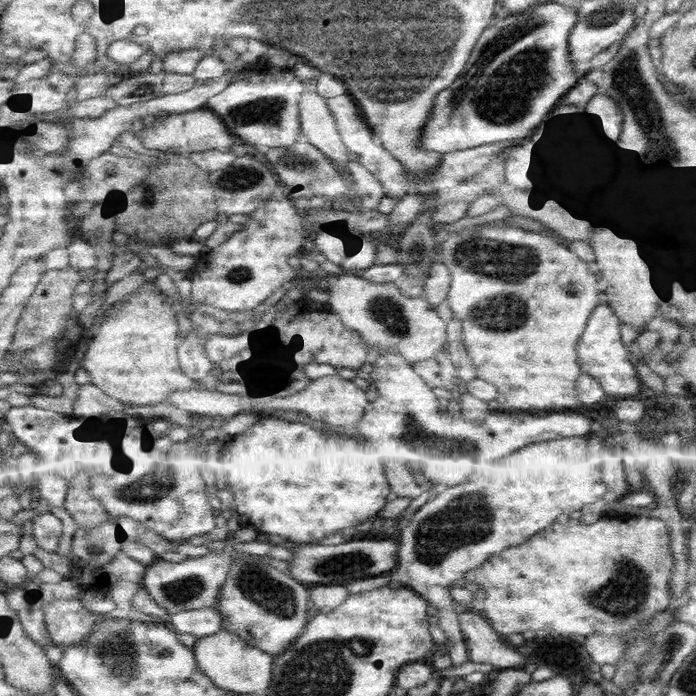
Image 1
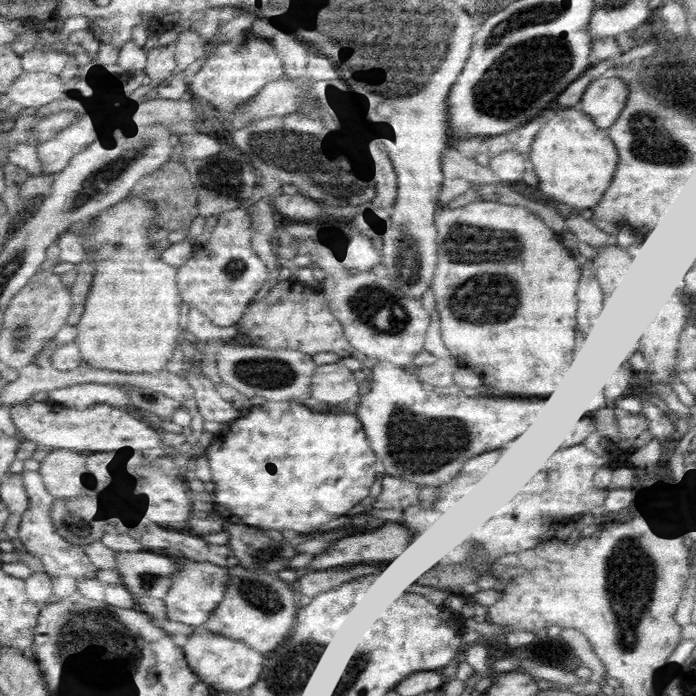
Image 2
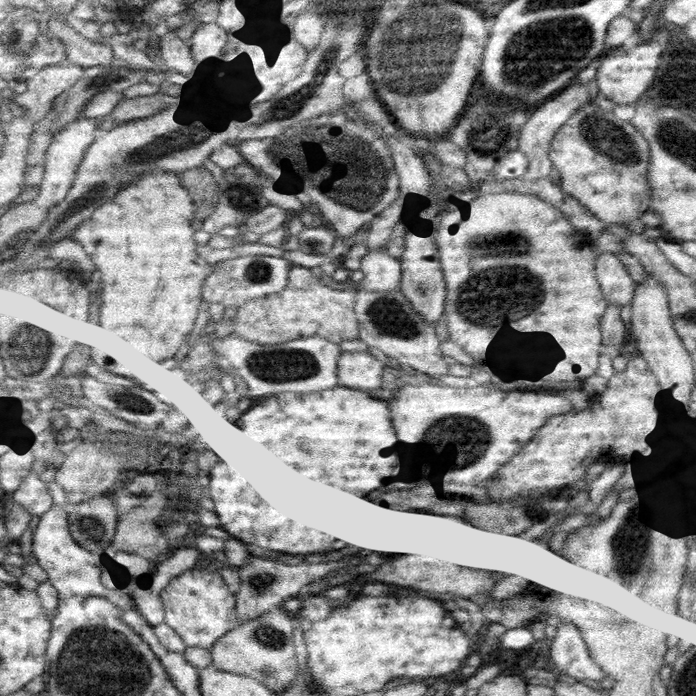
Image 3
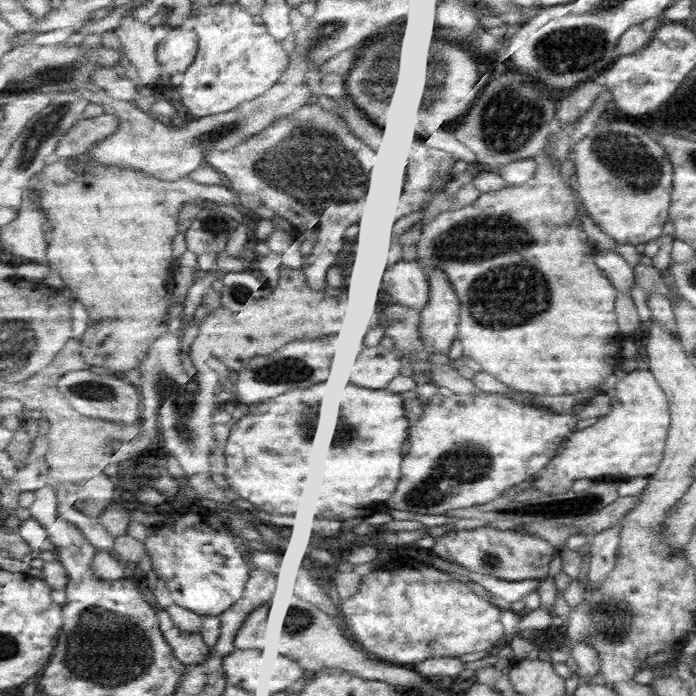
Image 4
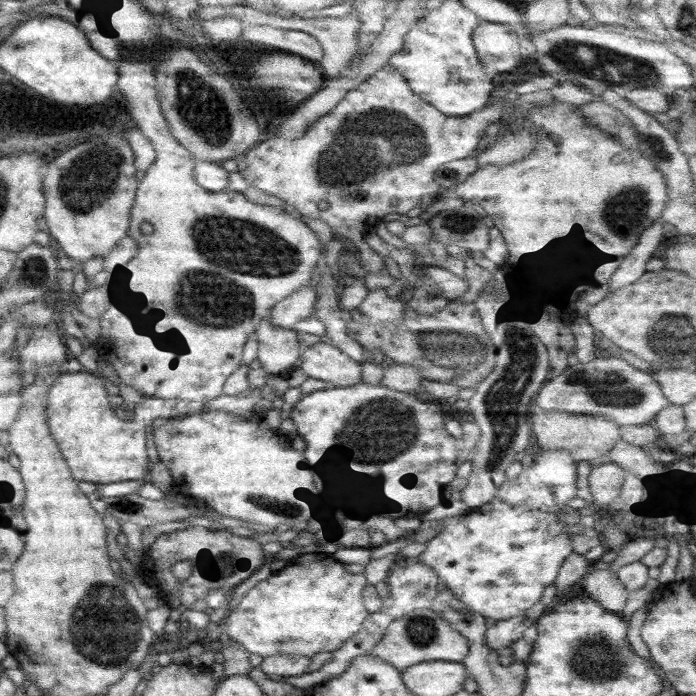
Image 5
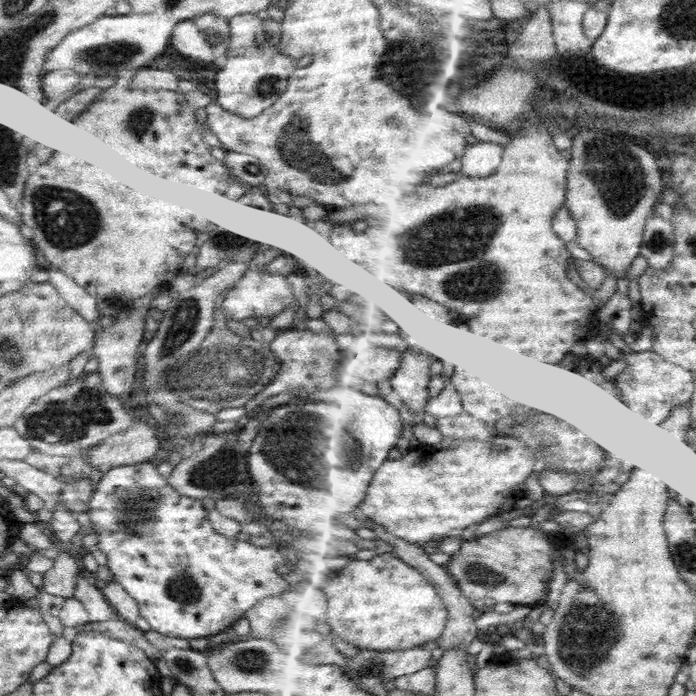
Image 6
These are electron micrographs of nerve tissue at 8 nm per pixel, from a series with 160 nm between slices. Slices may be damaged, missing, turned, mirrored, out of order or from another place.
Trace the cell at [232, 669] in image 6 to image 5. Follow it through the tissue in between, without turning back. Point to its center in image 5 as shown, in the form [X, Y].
[420, 636]

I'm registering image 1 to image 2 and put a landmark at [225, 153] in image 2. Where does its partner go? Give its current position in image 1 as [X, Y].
[239, 166]

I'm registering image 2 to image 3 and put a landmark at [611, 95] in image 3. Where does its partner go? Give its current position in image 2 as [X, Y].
[594, 105]

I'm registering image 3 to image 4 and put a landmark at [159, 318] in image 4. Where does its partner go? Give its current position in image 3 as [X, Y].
[185, 299]

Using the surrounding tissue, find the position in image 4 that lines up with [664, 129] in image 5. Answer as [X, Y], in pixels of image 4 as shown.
[15, 135]

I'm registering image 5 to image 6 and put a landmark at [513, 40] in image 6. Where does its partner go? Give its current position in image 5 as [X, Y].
[195, 70]

